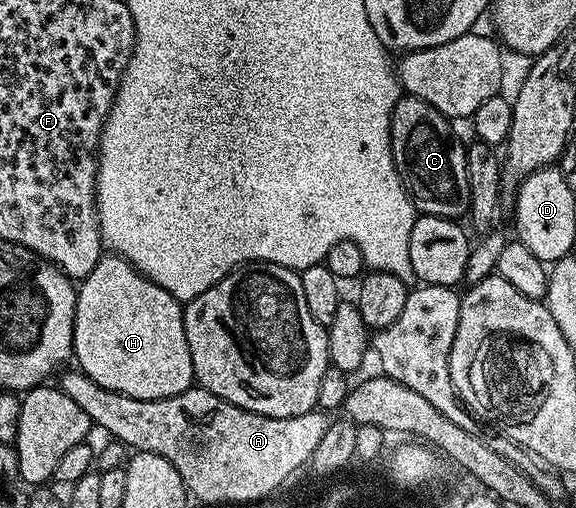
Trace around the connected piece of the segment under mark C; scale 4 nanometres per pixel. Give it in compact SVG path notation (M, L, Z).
M403 95L395 103L395 111L391 115L391 143L401 180L418 214L454 219L468 214L471 187L465 158L467 146L455 137L450 118L444 117L423 99Z

